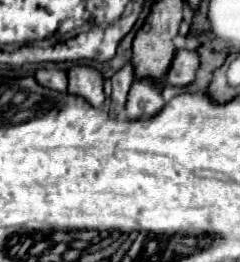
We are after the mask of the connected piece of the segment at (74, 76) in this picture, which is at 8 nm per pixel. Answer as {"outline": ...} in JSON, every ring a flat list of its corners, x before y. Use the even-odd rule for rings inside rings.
{"outline":[[73,65,69,71,69,93,85,97,93,107,101,107,103,95,103,75,89,65]]}

